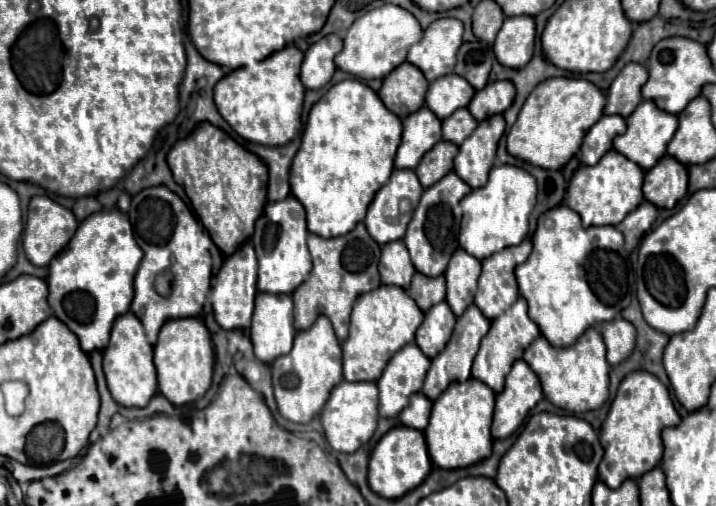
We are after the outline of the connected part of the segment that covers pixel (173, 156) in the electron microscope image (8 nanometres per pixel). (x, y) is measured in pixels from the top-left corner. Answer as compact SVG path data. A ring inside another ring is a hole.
M200 122L184 140L170 148L168 166L214 244L226 256L234 254L254 234L254 222L266 204L268 166L210 122Z

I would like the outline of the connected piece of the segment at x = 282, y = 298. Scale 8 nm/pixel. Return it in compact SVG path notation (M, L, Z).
M258 292L250 330L256 358L268 364L278 356L288 354L294 334L292 296Z

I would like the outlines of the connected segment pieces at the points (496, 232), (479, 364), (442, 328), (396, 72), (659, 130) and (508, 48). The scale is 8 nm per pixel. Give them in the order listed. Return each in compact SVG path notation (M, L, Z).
M500 164L490 170L486 186L472 190L462 198L464 218L460 224L460 246L478 260L488 258L490 254L520 244L528 234L528 216L536 204L536 178L524 168Z
M520 296L504 314L500 314L496 320L492 320L492 326L488 330L488 334L482 338L482 344L480 344L480 350L476 354L472 365L472 376L478 378L480 382L486 382L496 394L502 390L504 386L504 378L506 374L510 372L512 364L522 358L526 346L538 338L540 334L540 328L538 324L534 324L528 316L528 306L526 306L526 300Z
M446 302L434 304L424 314L424 322L416 332L416 344L428 358L434 358L438 352L444 350L454 330L454 322L456 322L456 316Z
M402 62L386 78L378 92L384 106L400 118L406 118L424 104L428 80L422 70L410 62Z
M644 100L626 118L626 122L628 122L628 130L614 138L614 150L618 150L620 154L630 158L644 170L650 170L650 166L654 166L654 162L658 162L658 158L666 154L666 142L670 142L670 138L674 136L674 130L678 128L678 118L674 114L660 110L652 100Z
M532 16L504 18L504 26L500 28L494 42L496 60L508 68L526 66L534 54L534 40L536 22Z

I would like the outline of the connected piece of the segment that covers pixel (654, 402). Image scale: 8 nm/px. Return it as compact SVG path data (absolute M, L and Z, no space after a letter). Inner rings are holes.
M636 370L624 376L610 404L608 416L600 428L604 458L598 466L598 478L610 488L618 488L626 478L640 478L646 470L660 464L662 440L660 432L666 426L678 426L680 416L674 408L668 388L650 372Z

